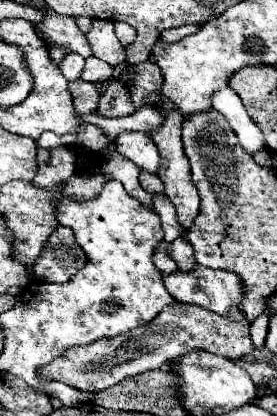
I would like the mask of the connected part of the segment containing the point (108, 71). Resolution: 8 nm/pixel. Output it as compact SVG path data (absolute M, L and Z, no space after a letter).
M88 57L86 59L86 67L82 71L82 79L84 81L90 81L90 83L102 83L102 81L108 81L114 73L114 67L96 59L96 57Z

